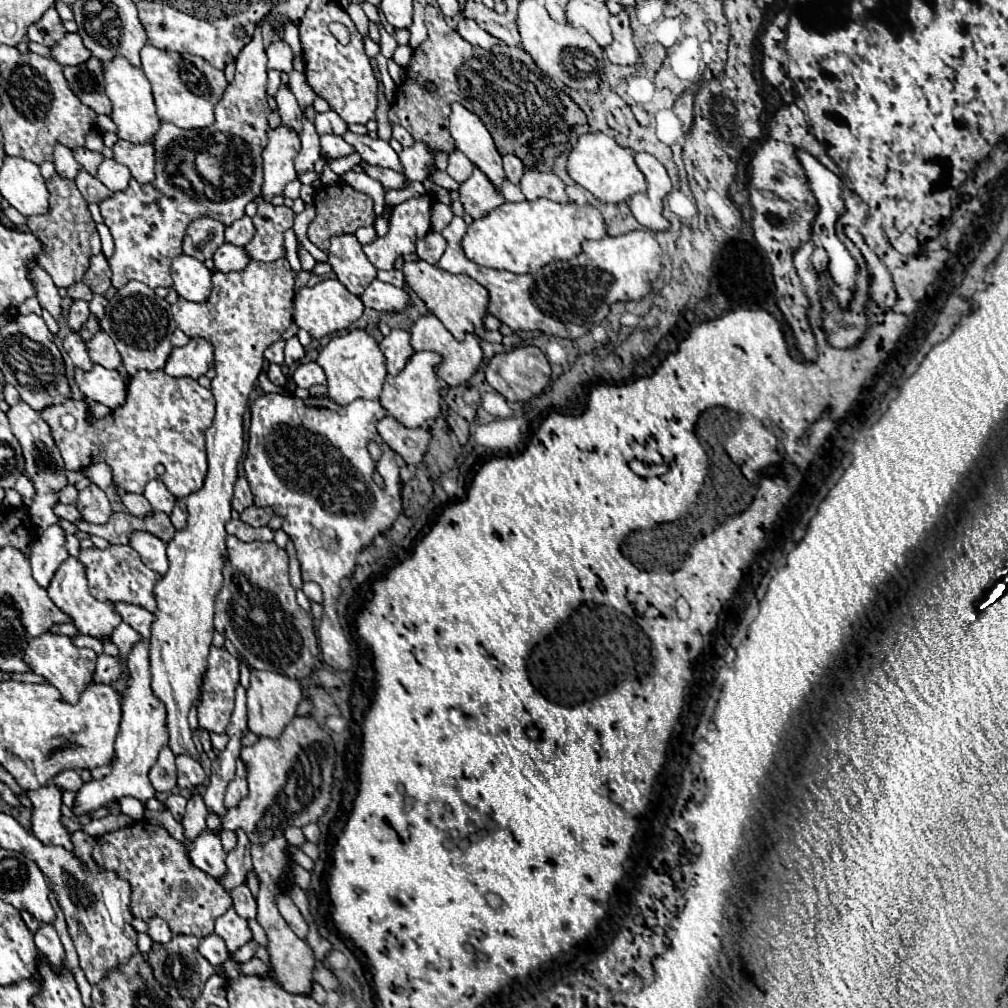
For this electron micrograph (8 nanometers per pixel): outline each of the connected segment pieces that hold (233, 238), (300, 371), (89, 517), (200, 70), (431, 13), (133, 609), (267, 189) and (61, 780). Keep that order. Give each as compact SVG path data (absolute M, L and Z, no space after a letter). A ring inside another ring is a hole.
M243 216L241 220L237 220L231 228L225 230L225 240L231 242L231 244L239 244L239 246L245 246L255 234L255 226L251 222L249 216Z
M307 362L301 364L295 372L293 372L293 380L299 388L311 388L313 384L327 384L327 376L323 372L323 368L317 362Z
M91 484L91 486L87 486L85 490L79 492L77 510L91 524L105 524L111 518L111 514L113 514L105 492L99 486L95 486L95 484Z
M151 44L141 50L141 62L145 76L151 82L157 116L161 122L171 122L183 130L207 128L215 122L213 108L219 104L227 88L227 80L221 70L213 68L199 56L159 50Z
M425 6L425 24L429 38L413 52L411 64L405 70L407 78L395 92L389 122L391 126L399 124L409 130L429 152L451 154L455 150L455 142L449 134L453 102L459 102L481 118L493 136L499 154L515 154L525 166L543 164L541 150L531 146L535 138L551 138L587 122L585 112L561 86L537 68L533 58L521 46L511 48L499 44L493 50L473 46L463 40L457 30L449 28L443 14L433 6Z
M115 604L117 612L121 614L121 618L135 628L145 640L151 636L151 624L155 620L155 614L151 614L149 610L145 610L143 606L135 606L135 604Z
M279 126L277 130L269 130L269 144L263 150L263 184L261 184L261 198L269 202L273 196L281 196L287 182L297 178L297 172L293 168L293 158L299 152L299 136L291 132L289 128Z
M63 770L63 772L59 772L57 776L53 776L51 782L53 782L55 786L59 786L59 788L63 788L63 790L71 790L71 792L79 790L79 784L83 784L83 780L81 780L81 776L79 776L77 770Z

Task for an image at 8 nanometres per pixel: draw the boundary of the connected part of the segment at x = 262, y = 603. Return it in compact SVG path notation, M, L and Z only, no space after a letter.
M237 536L227 538L229 564L225 566L225 582L215 602L215 630L223 634L233 646L243 654L255 670L271 670L285 676L295 676L305 680L311 676L315 660L319 656L315 628L311 616L297 604L295 588L289 584L289 568L287 568L287 552L279 548L275 542L243 542Z

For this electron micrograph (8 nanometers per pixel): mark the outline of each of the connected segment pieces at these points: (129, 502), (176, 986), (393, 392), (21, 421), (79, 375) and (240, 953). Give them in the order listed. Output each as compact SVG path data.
M127 492L127 494L123 494L123 504L127 506L127 510L129 510L133 516L139 516L139 518L143 518L143 516L147 516L147 514L153 512L149 500L147 500L143 494Z
M179 934L179 936L173 936L171 942L167 944L155 942L151 950L147 952L147 962L153 968L157 982L171 998L185 998L185 1000L195 1002L201 996L201 990L207 978L215 972L215 968L197 952L197 946L199 946L199 940L195 936Z
M417 352L397 376L387 376L381 392L381 404L389 416L397 418L407 428L429 428L441 414L441 380L435 368L443 362L437 352Z
M19 402L17 406L11 406L9 412L7 412L7 418L9 418L9 426L13 430L13 434L17 436L21 448L23 448L23 456L25 456L25 470L23 474L33 482L35 486L35 500L33 500L33 506L29 510L29 516L31 516L31 522L33 526L43 532L47 530L51 524L57 524L59 518L55 516L53 512L53 506L59 504L59 498L57 498L57 492L63 490L67 486L67 470L65 470L65 462L59 454L59 448L51 436L51 426L41 418L39 412L35 412L29 404L23 404Z
M95 364L89 372L75 368L75 382L87 398L105 404L111 410L125 402L127 384L117 370L107 370L99 364Z
M251 939L247 944L241 947L237 952L232 954L233 960L239 963L244 963L249 961L255 955L258 943Z

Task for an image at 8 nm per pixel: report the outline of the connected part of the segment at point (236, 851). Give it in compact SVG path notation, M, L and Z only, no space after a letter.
M243 830L237 832L237 838L237 846L227 854L227 874L223 878L217 878L227 890L243 884L247 872L251 870L251 842Z

